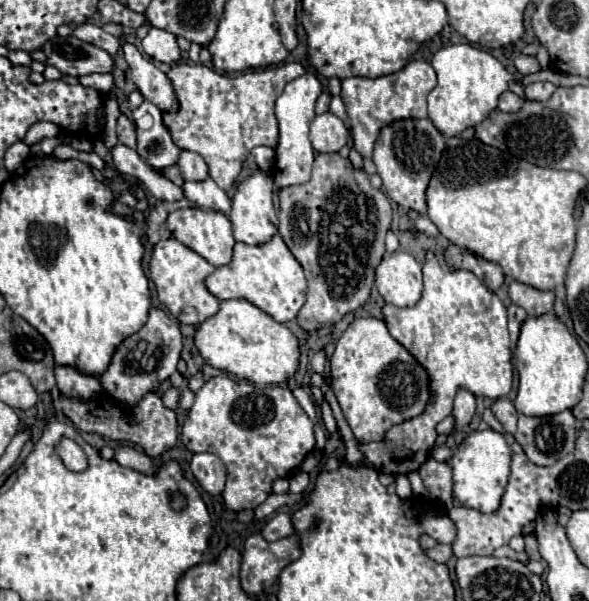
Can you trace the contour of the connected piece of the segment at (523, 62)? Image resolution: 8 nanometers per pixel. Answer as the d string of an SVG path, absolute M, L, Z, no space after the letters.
M519 54L515 58L515 68L521 72L521 74L531 74L531 72L539 72L541 66L537 62L535 56L525 56L525 54Z

